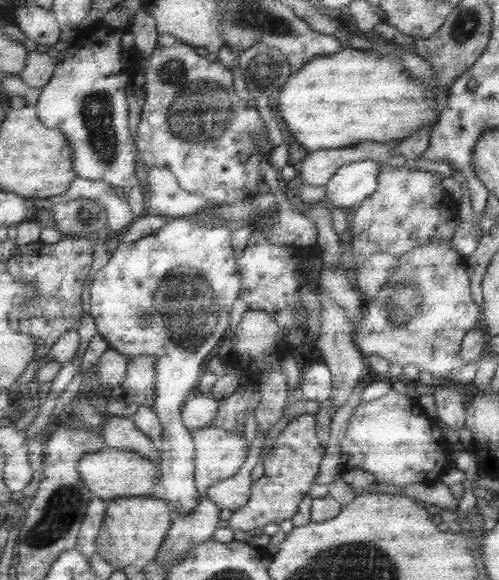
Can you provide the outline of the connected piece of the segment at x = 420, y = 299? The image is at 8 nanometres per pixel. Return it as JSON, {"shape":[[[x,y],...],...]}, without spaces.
{"shape":[[[434,240],[397,256],[396,261],[398,267],[377,296],[368,303],[365,315],[361,315],[358,320],[354,331],[358,349],[366,357],[378,354],[388,360],[390,365],[397,364],[401,368],[413,365],[437,378],[448,378],[450,372],[468,363],[459,356],[460,346],[465,333],[475,327],[482,316],[481,306],[471,296],[466,256],[457,254],[450,240]]]}

